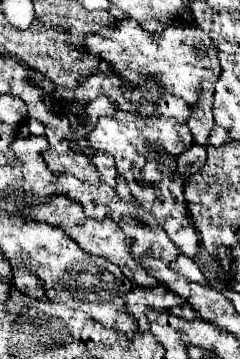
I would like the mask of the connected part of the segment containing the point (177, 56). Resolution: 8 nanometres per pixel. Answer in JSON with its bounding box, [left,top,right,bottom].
[85,17,221,105]

